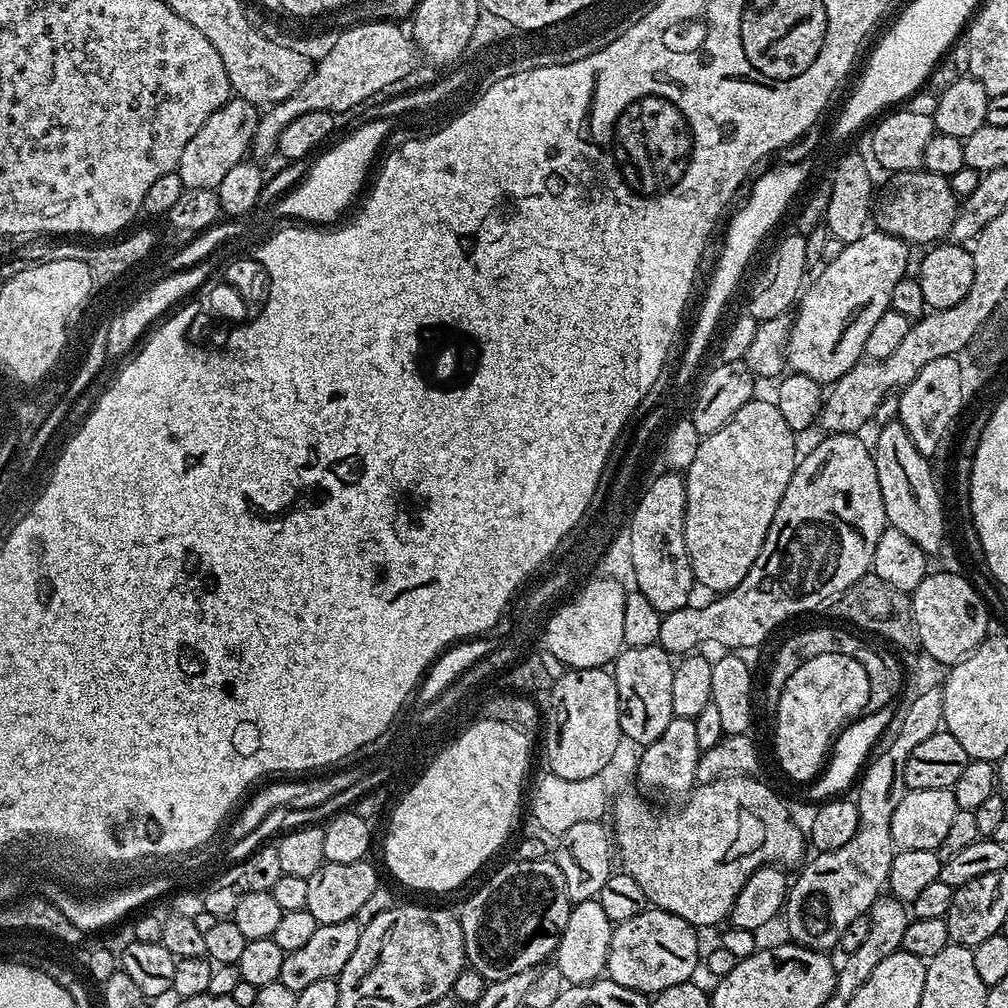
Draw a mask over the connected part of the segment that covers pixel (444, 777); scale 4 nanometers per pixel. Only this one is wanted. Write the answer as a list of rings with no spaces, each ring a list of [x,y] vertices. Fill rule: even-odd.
[[[486,720],[477,722],[477,726],[471,727],[471,732],[460,740],[455,747],[448,748],[443,755],[435,761],[431,771],[428,772],[424,780],[420,781],[419,787],[411,795],[407,796],[404,804],[400,805],[399,811],[395,812],[387,821],[388,833],[384,836],[384,860],[388,863],[388,868],[392,871],[392,876],[400,884],[405,884],[408,888],[417,888],[420,892],[452,892],[459,884],[464,884],[500,847],[504,844],[504,839],[512,832],[512,823],[516,820],[516,811],[520,808],[520,795],[525,795],[524,775],[528,772],[528,758],[530,751],[526,749],[523,734],[515,732],[512,728],[505,727],[501,722]]]

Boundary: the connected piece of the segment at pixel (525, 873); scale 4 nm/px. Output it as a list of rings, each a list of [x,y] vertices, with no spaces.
[[[512,858],[509,864],[502,865],[465,902],[464,913],[459,913],[458,919],[464,935],[464,955],[467,963],[488,982],[510,978],[510,974],[522,974],[522,970],[543,965],[547,961],[544,959],[547,956],[549,959],[555,953],[562,938],[562,930],[566,930],[566,922],[570,922],[572,906],[572,900],[566,894],[566,878],[562,878],[562,870],[558,870],[555,859]]]

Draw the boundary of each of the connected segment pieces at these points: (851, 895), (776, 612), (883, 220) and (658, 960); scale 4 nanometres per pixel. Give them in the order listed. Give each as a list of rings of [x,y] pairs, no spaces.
[[[939,687],[907,702],[904,717],[901,720],[899,717],[895,729],[896,737],[867,761],[859,777],[855,789],[857,792],[854,792],[858,806],[858,830],[854,830],[854,838],[850,838],[846,846],[838,846],[838,850],[813,855],[813,860],[809,859],[799,869],[800,877],[791,881],[782,920],[788,923],[788,932],[792,935],[789,937],[803,948],[822,953],[832,950],[828,948],[835,949],[842,934],[846,934],[846,926],[850,926],[854,918],[865,915],[885,891],[894,855],[890,818],[894,818],[894,810],[898,810],[898,802],[902,802],[906,791],[906,758],[914,754],[914,746],[926,742],[930,734],[941,731],[944,722],[943,702],[944,693]]]
[[[834,432],[823,437],[808,453],[799,457],[794,474],[790,478],[790,486],[786,486],[786,494],[782,494],[782,502],[778,502],[778,510],[774,514],[774,522],[770,522],[770,530],[766,534],[766,542],[762,542],[762,550],[758,554],[758,558],[754,558],[754,566],[750,566],[750,574],[746,574],[746,578],[742,578],[740,583],[733,592],[726,592],[712,598],[705,608],[695,608],[689,606],[682,610],[674,610],[673,612],[665,612],[661,615],[660,625],[658,626],[658,643],[665,652],[669,654],[688,654],[693,651],[703,640],[709,640],[712,644],[721,644],[724,650],[744,650],[740,648],[756,648],[783,620],[788,620],[791,616],[800,616],[803,612],[812,612],[819,604],[835,601],[846,589],[854,586],[854,582],[858,582],[858,578],[869,575],[872,559],[874,558],[874,550],[878,546],[878,538],[882,538],[884,529],[888,524],[886,518],[886,506],[882,502],[882,490],[878,486],[878,470],[876,463],[872,457],[873,449],[868,448],[859,439],[859,435],[851,432]]]
[[[917,170],[898,172],[887,177],[888,185],[879,189],[874,200],[874,224],[891,236],[902,238],[909,246],[932,246],[951,233],[958,211],[958,197],[949,177]]]
[[[647,907],[642,914],[634,914],[634,918],[626,918],[626,922],[615,925],[612,930],[612,937],[610,938],[610,950],[608,951],[608,967],[606,969],[607,979],[618,982],[618,986],[626,986],[630,990],[638,990],[645,994],[655,994],[662,990],[670,990],[670,986],[678,986],[679,984],[689,983],[693,979],[692,976],[696,972],[696,967],[701,967],[702,952],[700,956],[700,940],[696,937],[697,929],[693,925],[686,923],[682,918],[678,918],[678,914],[670,914],[663,912],[660,908]]]

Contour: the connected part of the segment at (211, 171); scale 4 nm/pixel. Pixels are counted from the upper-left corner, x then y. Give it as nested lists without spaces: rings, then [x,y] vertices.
[[[230,98],[221,108],[214,110],[214,114],[202,122],[202,130],[198,130],[198,134],[186,142],[186,150],[182,150],[176,172],[185,188],[219,189],[222,178],[226,178],[226,174],[230,174],[230,170],[234,170],[234,166],[238,166],[249,155],[259,121],[257,105],[248,100]]]

